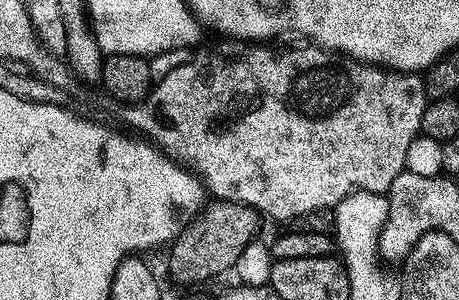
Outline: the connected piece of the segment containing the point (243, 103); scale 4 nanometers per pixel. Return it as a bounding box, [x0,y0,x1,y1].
[120,37,430,224]

